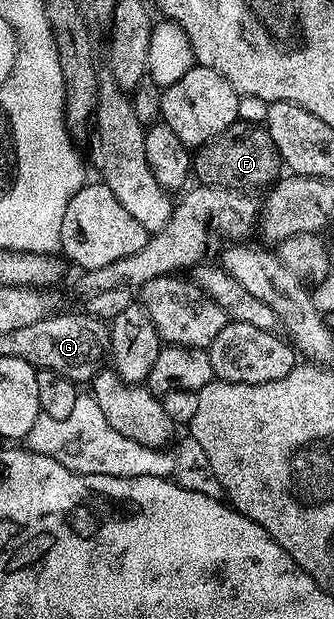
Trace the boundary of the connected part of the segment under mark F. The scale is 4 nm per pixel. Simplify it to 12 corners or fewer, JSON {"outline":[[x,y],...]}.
{"outline":[[240,119],[200,146],[200,184],[264,190],[281,156],[270,133]]}

